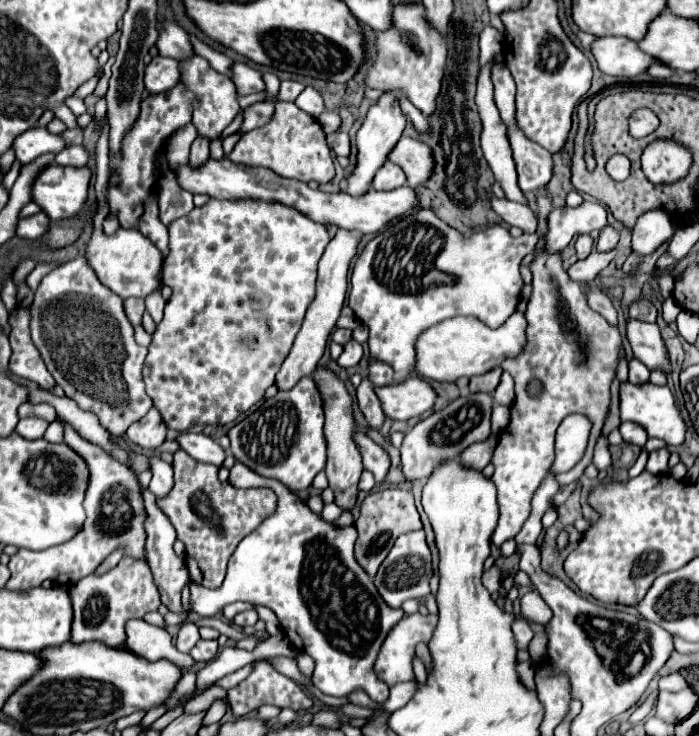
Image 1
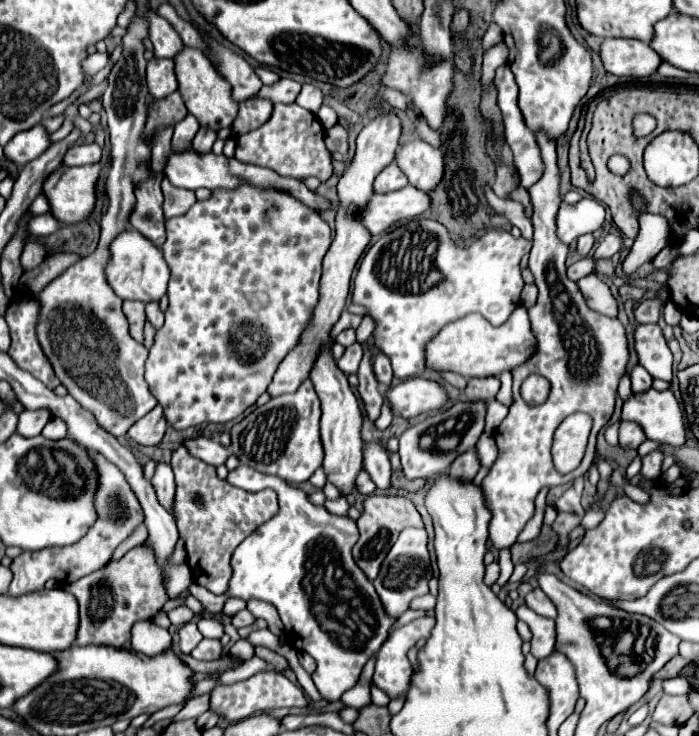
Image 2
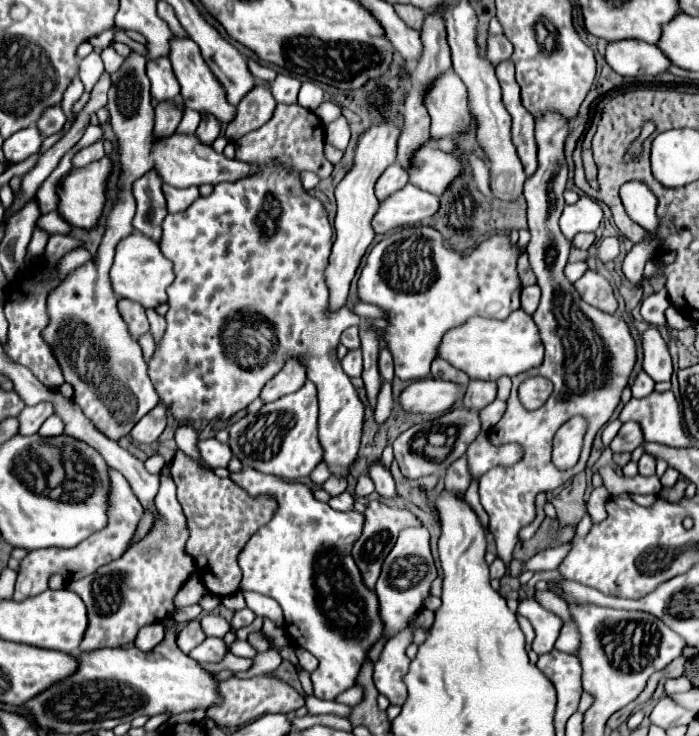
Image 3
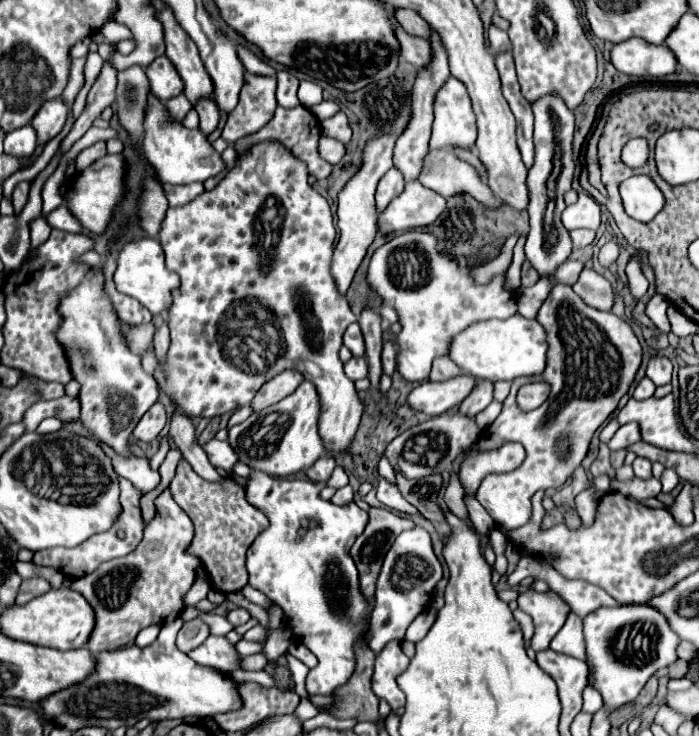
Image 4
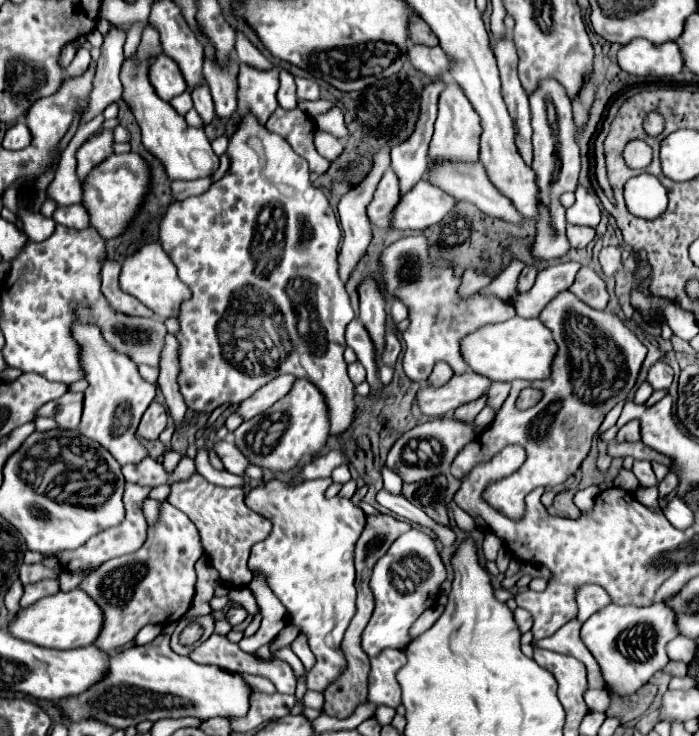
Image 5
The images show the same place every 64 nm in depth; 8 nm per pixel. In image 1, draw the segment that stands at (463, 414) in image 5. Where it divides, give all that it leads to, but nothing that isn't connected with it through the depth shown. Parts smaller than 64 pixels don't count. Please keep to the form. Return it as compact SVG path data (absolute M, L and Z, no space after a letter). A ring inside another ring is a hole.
M498 366L498 368L492 368L486 374L472 376L470 378L470 392L488 392L488 394L492 394L496 390L496 384L500 382L500 374L502 374L502 368Z

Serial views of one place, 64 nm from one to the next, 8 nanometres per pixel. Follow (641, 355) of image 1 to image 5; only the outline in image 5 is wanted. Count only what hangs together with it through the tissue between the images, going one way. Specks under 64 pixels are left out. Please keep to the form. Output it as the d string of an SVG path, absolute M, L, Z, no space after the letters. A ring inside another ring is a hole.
M658 360L656 364L652 364L652 368L648 372L648 382L652 384L654 390L670 388L670 384L672 384L672 366Z

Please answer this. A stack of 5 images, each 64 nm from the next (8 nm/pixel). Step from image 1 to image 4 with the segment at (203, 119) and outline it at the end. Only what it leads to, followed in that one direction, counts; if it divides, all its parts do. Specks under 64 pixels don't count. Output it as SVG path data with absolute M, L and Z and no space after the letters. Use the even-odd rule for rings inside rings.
M170 8L158 12L158 16L164 20L166 28L166 56L172 60L184 82L184 96L192 106L196 106L196 102L202 98L214 98L214 84L200 60L196 44L192 44L192 40L188 40L188 34L182 32L182 28L176 24Z

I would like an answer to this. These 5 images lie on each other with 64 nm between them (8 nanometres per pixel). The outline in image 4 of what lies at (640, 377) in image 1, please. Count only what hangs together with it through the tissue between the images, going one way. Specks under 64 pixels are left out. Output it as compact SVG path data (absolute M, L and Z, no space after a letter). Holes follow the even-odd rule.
M644 376L640 382L638 382L638 386L634 388L634 398L636 400L646 400L646 398L650 398L652 394L654 394L654 390L656 390L656 386L654 386L654 382L648 378L648 376Z

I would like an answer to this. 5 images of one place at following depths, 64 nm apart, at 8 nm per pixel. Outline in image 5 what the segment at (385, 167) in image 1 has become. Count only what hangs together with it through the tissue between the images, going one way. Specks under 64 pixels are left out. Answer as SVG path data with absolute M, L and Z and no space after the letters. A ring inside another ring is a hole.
M388 170L374 194L374 200L368 206L368 216L374 224L382 224L388 218L388 212L392 212L392 204L396 204L396 200L400 200L400 184L398 184L398 176Z

